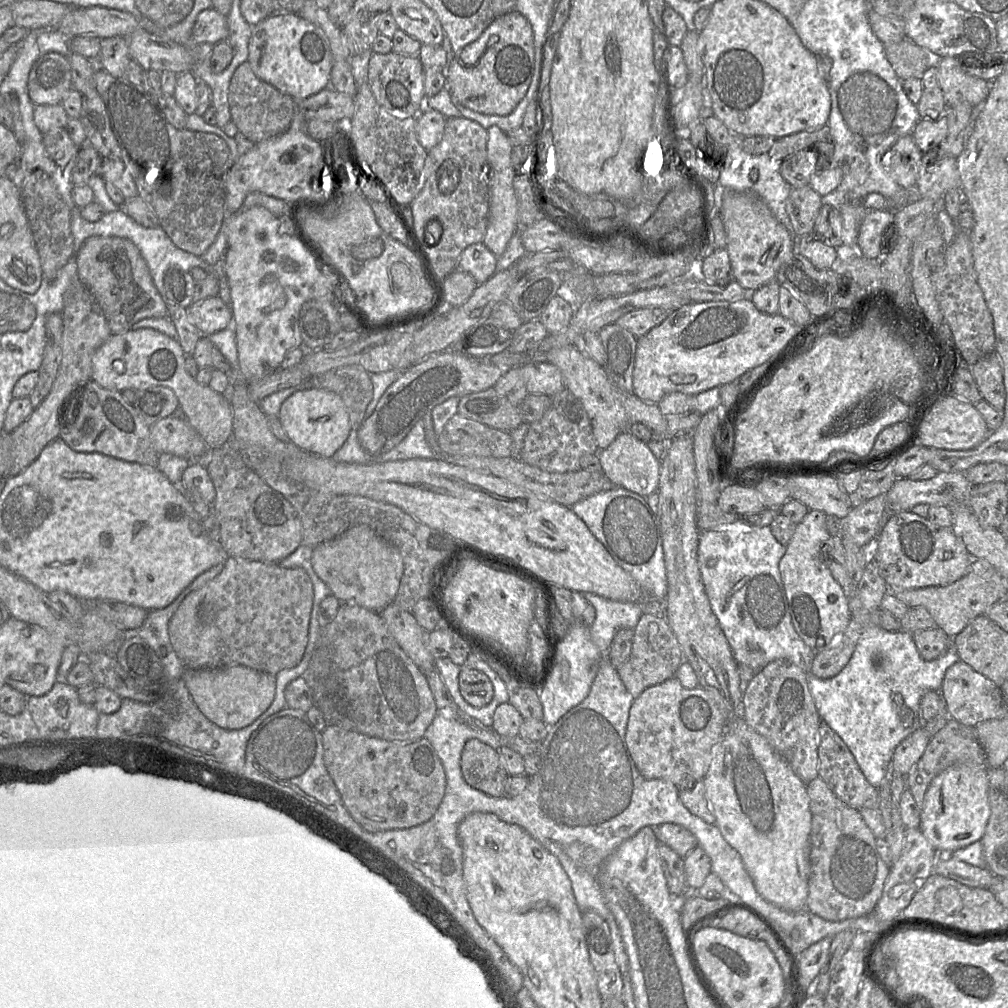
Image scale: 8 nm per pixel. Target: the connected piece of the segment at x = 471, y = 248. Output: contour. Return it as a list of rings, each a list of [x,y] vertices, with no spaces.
[[[483,242],[469,245],[458,260],[460,270],[469,273],[481,285],[496,273],[498,257]]]

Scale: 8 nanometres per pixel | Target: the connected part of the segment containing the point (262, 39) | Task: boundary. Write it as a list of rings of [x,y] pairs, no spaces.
[[[275,12],[252,26],[248,62],[254,74],[295,101],[330,85],[332,54],[323,31],[294,13]]]

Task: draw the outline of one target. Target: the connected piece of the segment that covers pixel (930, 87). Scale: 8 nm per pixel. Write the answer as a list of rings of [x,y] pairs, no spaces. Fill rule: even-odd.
[[[937,66],[930,67],[922,77],[922,95],[916,105],[921,118],[938,120],[947,111],[947,104],[938,83]]]

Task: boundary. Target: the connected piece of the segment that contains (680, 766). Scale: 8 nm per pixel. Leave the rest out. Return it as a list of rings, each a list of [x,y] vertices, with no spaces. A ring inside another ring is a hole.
[[[672,677],[660,684],[646,688],[637,698],[634,699],[629,710],[625,742],[638,771],[644,778],[668,780],[673,783],[678,788],[678,790],[687,790],[693,788],[694,785],[698,781],[702,780],[706,775],[712,758],[712,748],[720,741],[725,730],[726,712],[720,708],[713,695],[700,686],[693,689],[687,689],[681,685],[678,679]]]

